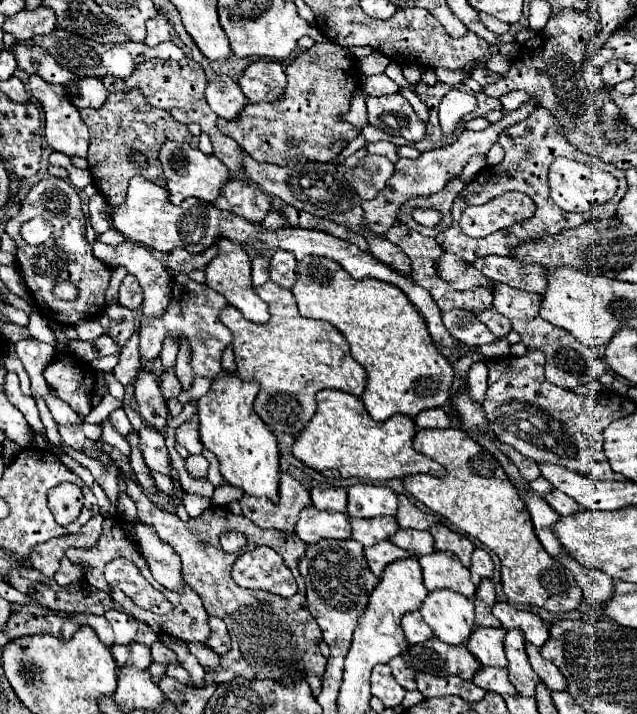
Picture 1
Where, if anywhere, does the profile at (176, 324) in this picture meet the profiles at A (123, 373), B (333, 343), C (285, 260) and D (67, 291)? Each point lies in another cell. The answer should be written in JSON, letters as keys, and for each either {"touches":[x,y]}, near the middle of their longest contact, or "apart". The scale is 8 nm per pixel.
{"A":{"touches":[138,349]},"B":{"touches":[225,324]},"C":"apart","D":"apart"}

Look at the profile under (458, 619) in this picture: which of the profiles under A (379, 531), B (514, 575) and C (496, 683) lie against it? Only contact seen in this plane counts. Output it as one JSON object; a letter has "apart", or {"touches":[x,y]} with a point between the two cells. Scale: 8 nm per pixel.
{"A":"apart","B":"apart","C":"apart"}

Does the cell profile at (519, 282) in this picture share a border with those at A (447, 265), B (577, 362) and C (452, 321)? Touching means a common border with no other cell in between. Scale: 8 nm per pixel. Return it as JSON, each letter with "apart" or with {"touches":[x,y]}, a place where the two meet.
{"A":{"touches":[483,274]},"B":{"touches":[518,288]},"C":"apart"}

